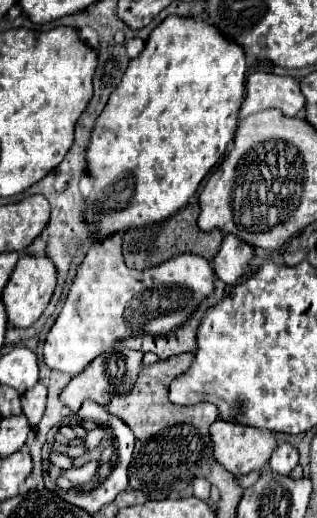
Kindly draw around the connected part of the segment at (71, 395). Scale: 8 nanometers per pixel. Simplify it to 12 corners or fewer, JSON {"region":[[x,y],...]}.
{"region":[[103,352],[59,396],[77,412],[129,394],[143,352]]}

